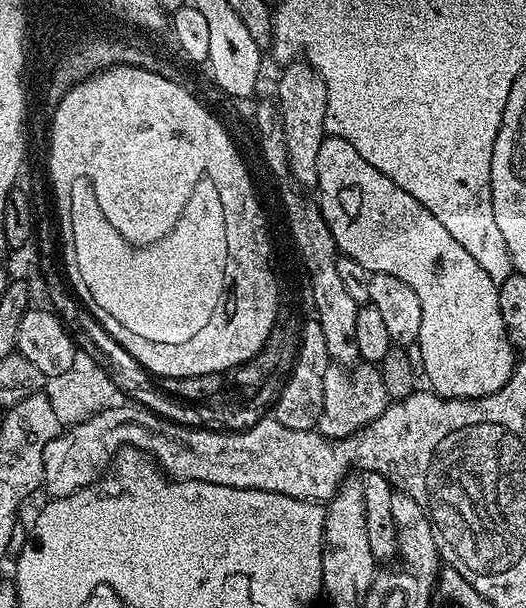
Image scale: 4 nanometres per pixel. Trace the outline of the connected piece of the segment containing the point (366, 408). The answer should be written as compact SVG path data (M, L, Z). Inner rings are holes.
M336 362L330 363L323 378L323 414L316 431L328 440L346 440L382 416L390 403L381 373L374 365L361 362L346 370Z

